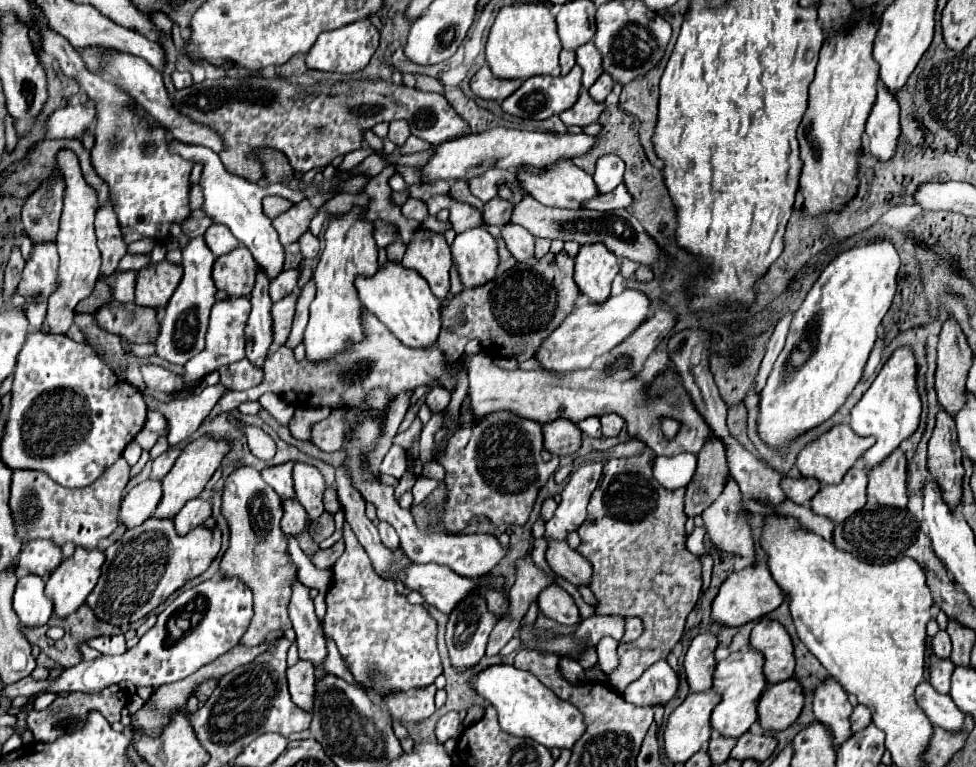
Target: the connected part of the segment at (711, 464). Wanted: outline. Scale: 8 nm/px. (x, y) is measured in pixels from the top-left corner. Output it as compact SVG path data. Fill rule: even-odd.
M710 432L706 446L698 454L698 468L692 482L686 486L686 516L702 514L724 490L730 478L730 468L726 462L724 442Z

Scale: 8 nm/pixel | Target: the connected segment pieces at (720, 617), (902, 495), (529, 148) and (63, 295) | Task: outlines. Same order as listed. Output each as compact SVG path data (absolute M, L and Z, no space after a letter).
M758 562L750 568L744 568L740 572L732 572L726 582L720 586L716 598L712 600L712 622L716 622L722 628L740 628L752 620L758 620L772 610L776 610L784 600L784 592L780 586L770 578L770 570L766 562Z
M900 448L868 472L868 496L882 502L882 506L906 508L906 456Z
M492 128L482 134L468 134L444 144L434 146L434 154L424 166L418 168L424 180L470 180L484 174L490 168L516 170L522 164L530 166L554 166L560 160L572 160L586 154L598 142L596 136L588 134L558 134L558 132L528 132L528 130L508 130Z
M58 150L56 154L56 164L66 180L66 192L64 192L64 210L60 218L60 230L56 234L56 244L58 244L58 288L54 294L48 298L48 314L46 322L42 326L44 332L50 334L66 334L68 328L72 326L72 314L76 304L90 296L94 290L94 284L100 274L100 250L96 246L94 238L94 214L98 210L98 194L96 190L82 178L80 162L78 156L72 150Z

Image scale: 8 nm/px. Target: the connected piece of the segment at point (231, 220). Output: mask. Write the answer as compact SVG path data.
M170 140L168 150L172 154L180 154L182 158L186 158L192 164L202 164L202 174L200 174L200 188L204 192L202 212L206 216L210 216L214 222L226 224L232 230L232 234L252 252L258 266L270 278L274 278L282 270L284 248L278 242L278 234L272 228L272 220L262 210L262 198L268 195L279 195L293 203L298 203L306 197L306 194L290 190L290 188L281 184L258 186L256 182L250 182L250 180L246 180L238 174L230 174L226 170L226 166L222 164L220 156L206 146L194 146L194 144L184 144L184 142L178 142L178 140Z

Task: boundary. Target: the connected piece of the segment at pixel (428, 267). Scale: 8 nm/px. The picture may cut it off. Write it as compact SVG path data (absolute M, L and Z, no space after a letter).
M418 226L414 230L414 238L406 246L402 264L424 276L434 296L438 300L444 300L450 290L450 276L448 276L452 268L450 248L442 234L430 234L430 236L432 238L426 240L426 230Z

